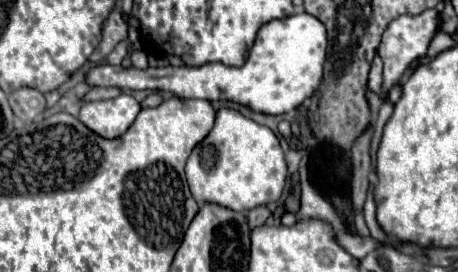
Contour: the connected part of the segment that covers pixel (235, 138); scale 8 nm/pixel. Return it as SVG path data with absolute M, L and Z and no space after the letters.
M236 110L216 112L212 132L200 142L186 164L188 186L198 204L212 202L242 212L276 202L286 182L286 162L274 132Z

